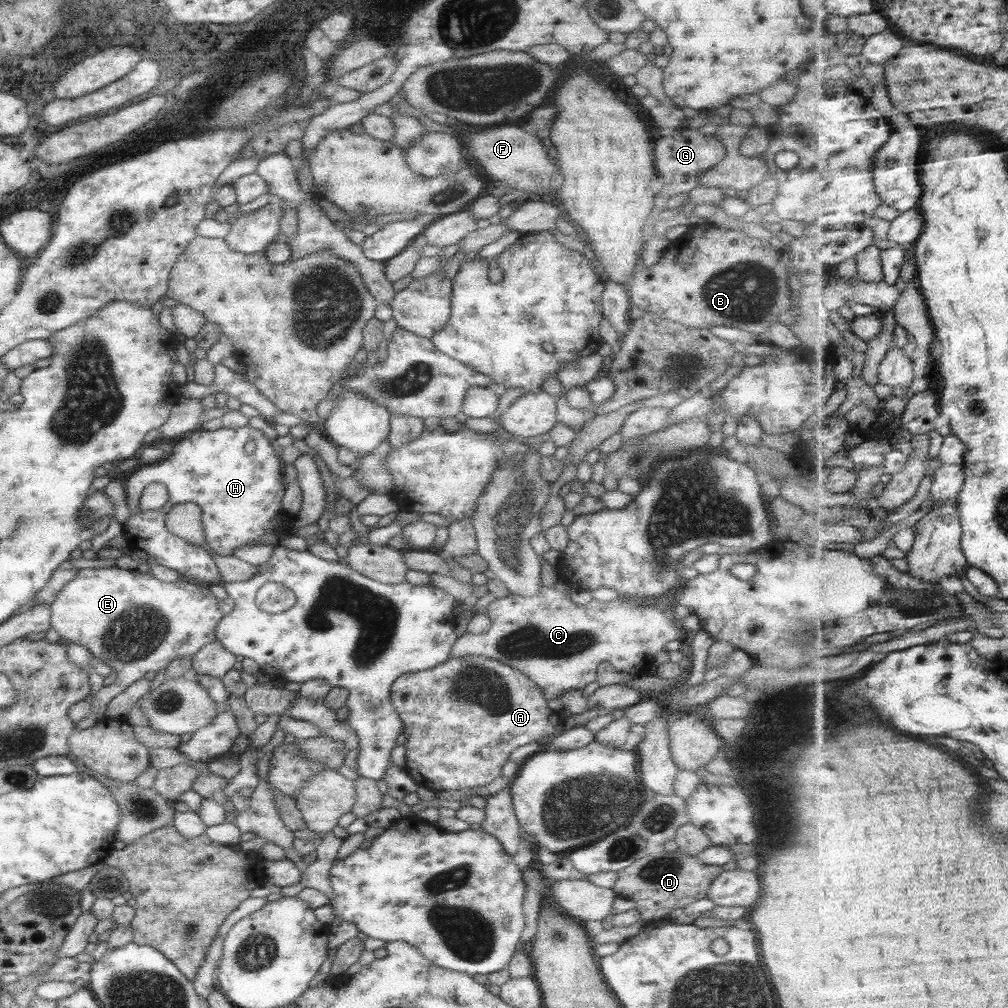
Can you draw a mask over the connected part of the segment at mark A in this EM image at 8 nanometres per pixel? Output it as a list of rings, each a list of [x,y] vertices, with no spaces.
[[[463,657],[448,659],[437,667],[398,676],[389,695],[391,706],[403,723],[405,736],[403,770],[415,784],[437,793],[441,790],[461,790],[467,794],[500,776],[500,769],[509,753],[517,747],[553,737],[561,718],[547,707],[541,689],[517,670],[489,658]]]

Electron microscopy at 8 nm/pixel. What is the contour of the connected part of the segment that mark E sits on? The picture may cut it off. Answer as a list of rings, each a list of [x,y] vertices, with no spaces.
[[[108,568],[78,569],[76,575],[57,591],[49,606],[49,625],[59,636],[59,642],[77,644],[85,648],[91,657],[115,671],[115,680],[101,687],[93,696],[70,706],[67,716],[74,724],[98,710],[104,712],[107,703],[127,686],[143,679],[147,672],[163,671],[175,659],[191,659],[201,646],[215,642],[215,626],[223,617],[219,602],[206,585],[196,584],[179,577],[173,582],[162,582],[150,574],[137,570]]]

